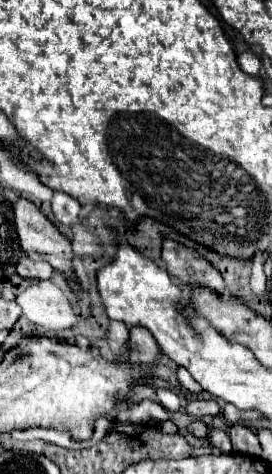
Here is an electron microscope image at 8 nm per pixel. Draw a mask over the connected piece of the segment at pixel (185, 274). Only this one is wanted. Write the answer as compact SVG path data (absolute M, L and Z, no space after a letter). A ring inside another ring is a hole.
M164 239L162 243L162 259L168 265L168 271L176 275L186 285L206 285L218 293L224 293L226 285L220 271L206 259L202 259L196 251L184 247L174 239Z

